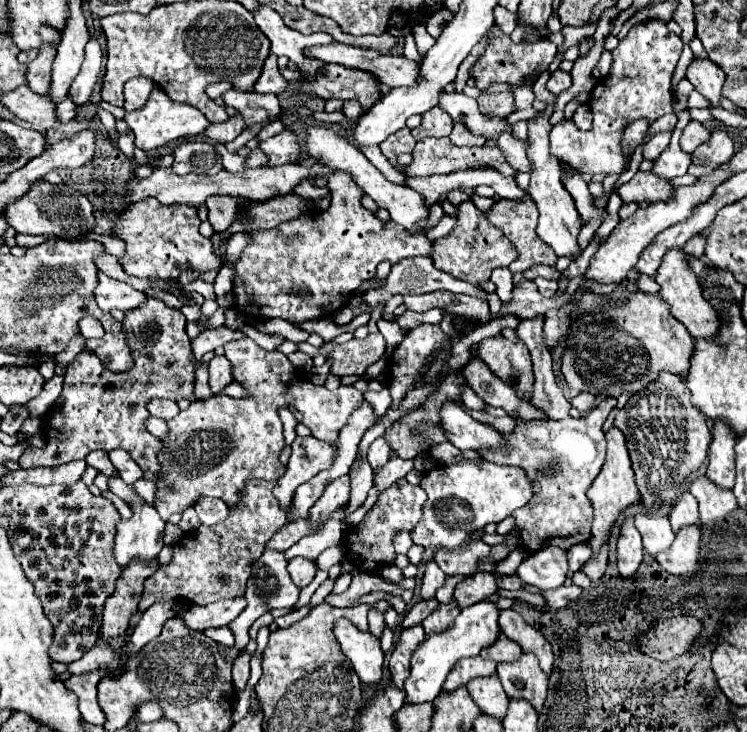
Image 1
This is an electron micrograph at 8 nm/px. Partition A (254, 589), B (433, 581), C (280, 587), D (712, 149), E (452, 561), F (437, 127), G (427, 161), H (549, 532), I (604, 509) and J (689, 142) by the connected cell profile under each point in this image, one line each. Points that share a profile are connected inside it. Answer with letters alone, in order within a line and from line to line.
A C
B
D
E
F
G
H
I
J

